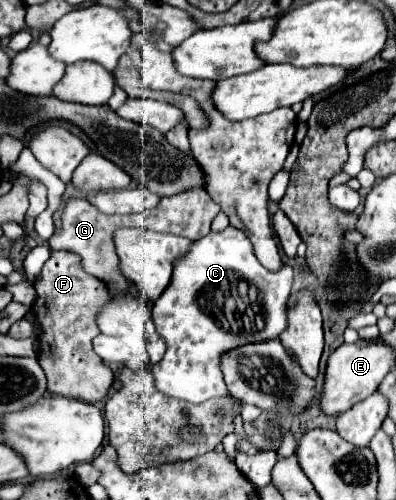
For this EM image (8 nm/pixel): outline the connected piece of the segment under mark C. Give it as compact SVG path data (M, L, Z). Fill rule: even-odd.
M227 226L225 230L221 232L209 232L207 236L203 236L201 240L193 242L193 248L189 250L189 256L177 260L177 268L173 270L173 284L169 284L169 288L165 290L165 294L161 294L161 298L155 302L153 306L153 322L157 326L157 332L159 336L165 340L167 344L167 352L163 356L161 362L153 364L151 372L155 376L155 384L157 388L171 396L171 398L179 398L179 400L187 400L187 402L193 402L193 404L201 404L209 398L217 398L217 396L225 396L227 394L227 388L225 388L225 382L223 382L223 372L221 372L221 360L227 352L235 350L235 348L241 348L245 344L257 344L257 342L267 342L267 340L275 340L281 336L281 332L287 328L287 300L289 300L289 294L291 294L291 284L293 284L293 268L283 264L279 270L267 270L255 256L255 250L249 242L249 238L245 236L245 232L241 232L239 228L235 226Z

